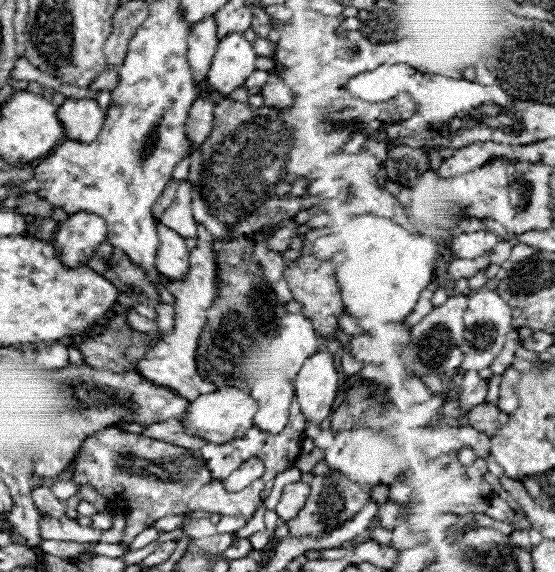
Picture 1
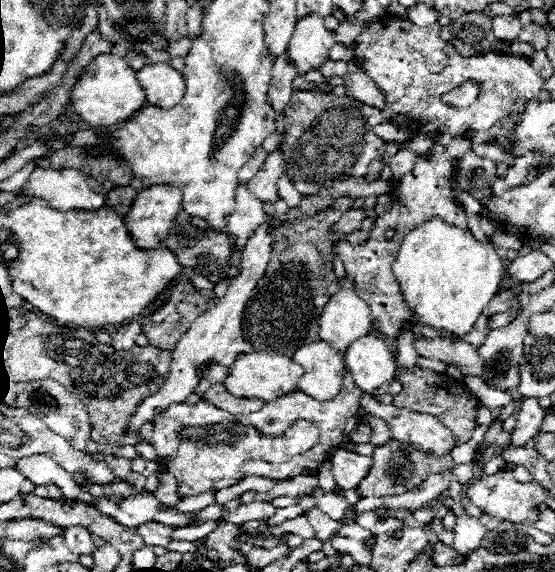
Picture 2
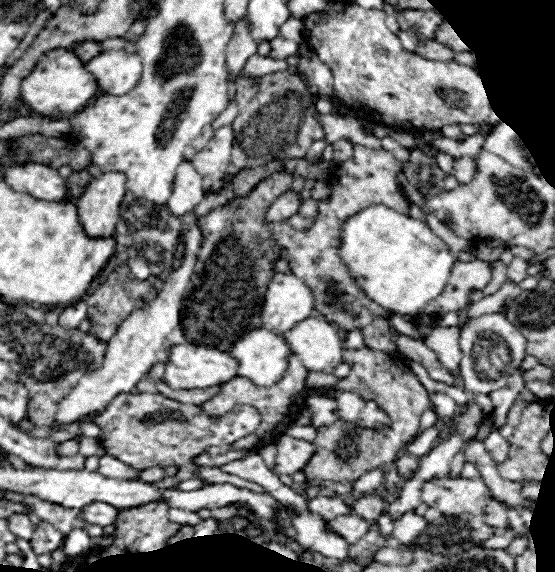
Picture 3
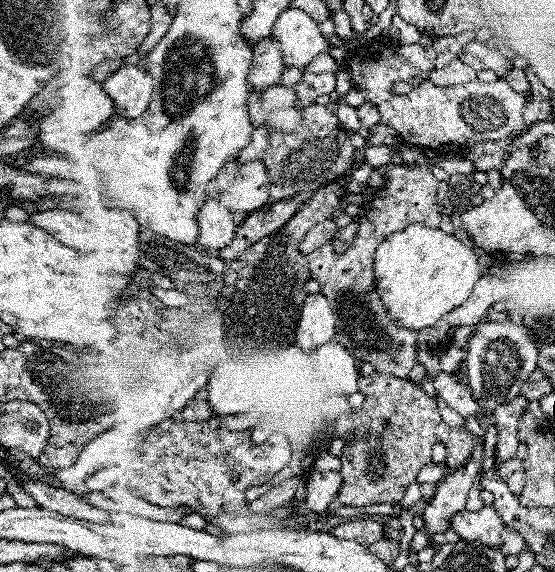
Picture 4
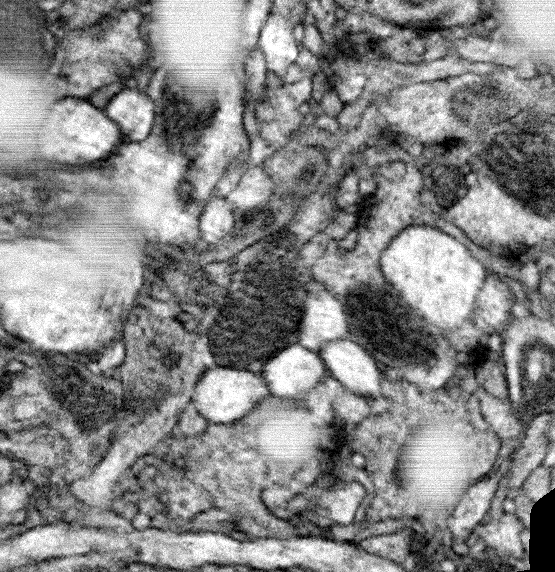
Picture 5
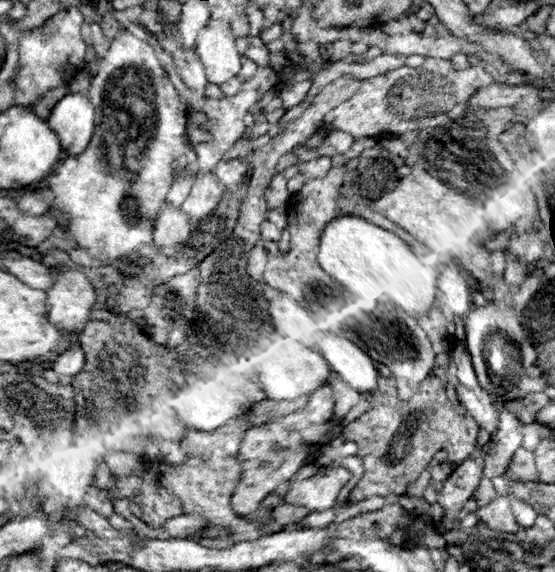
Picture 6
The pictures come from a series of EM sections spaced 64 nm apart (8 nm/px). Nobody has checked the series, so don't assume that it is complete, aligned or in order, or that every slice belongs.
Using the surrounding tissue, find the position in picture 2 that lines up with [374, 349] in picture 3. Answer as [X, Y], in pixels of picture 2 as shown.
[423, 366]

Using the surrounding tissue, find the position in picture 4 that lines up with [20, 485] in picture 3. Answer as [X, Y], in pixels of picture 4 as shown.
[36, 529]

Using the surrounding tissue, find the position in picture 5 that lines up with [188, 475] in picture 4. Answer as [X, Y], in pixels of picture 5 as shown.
[200, 483]

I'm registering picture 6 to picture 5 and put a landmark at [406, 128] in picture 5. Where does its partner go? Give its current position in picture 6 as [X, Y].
[339, 125]

